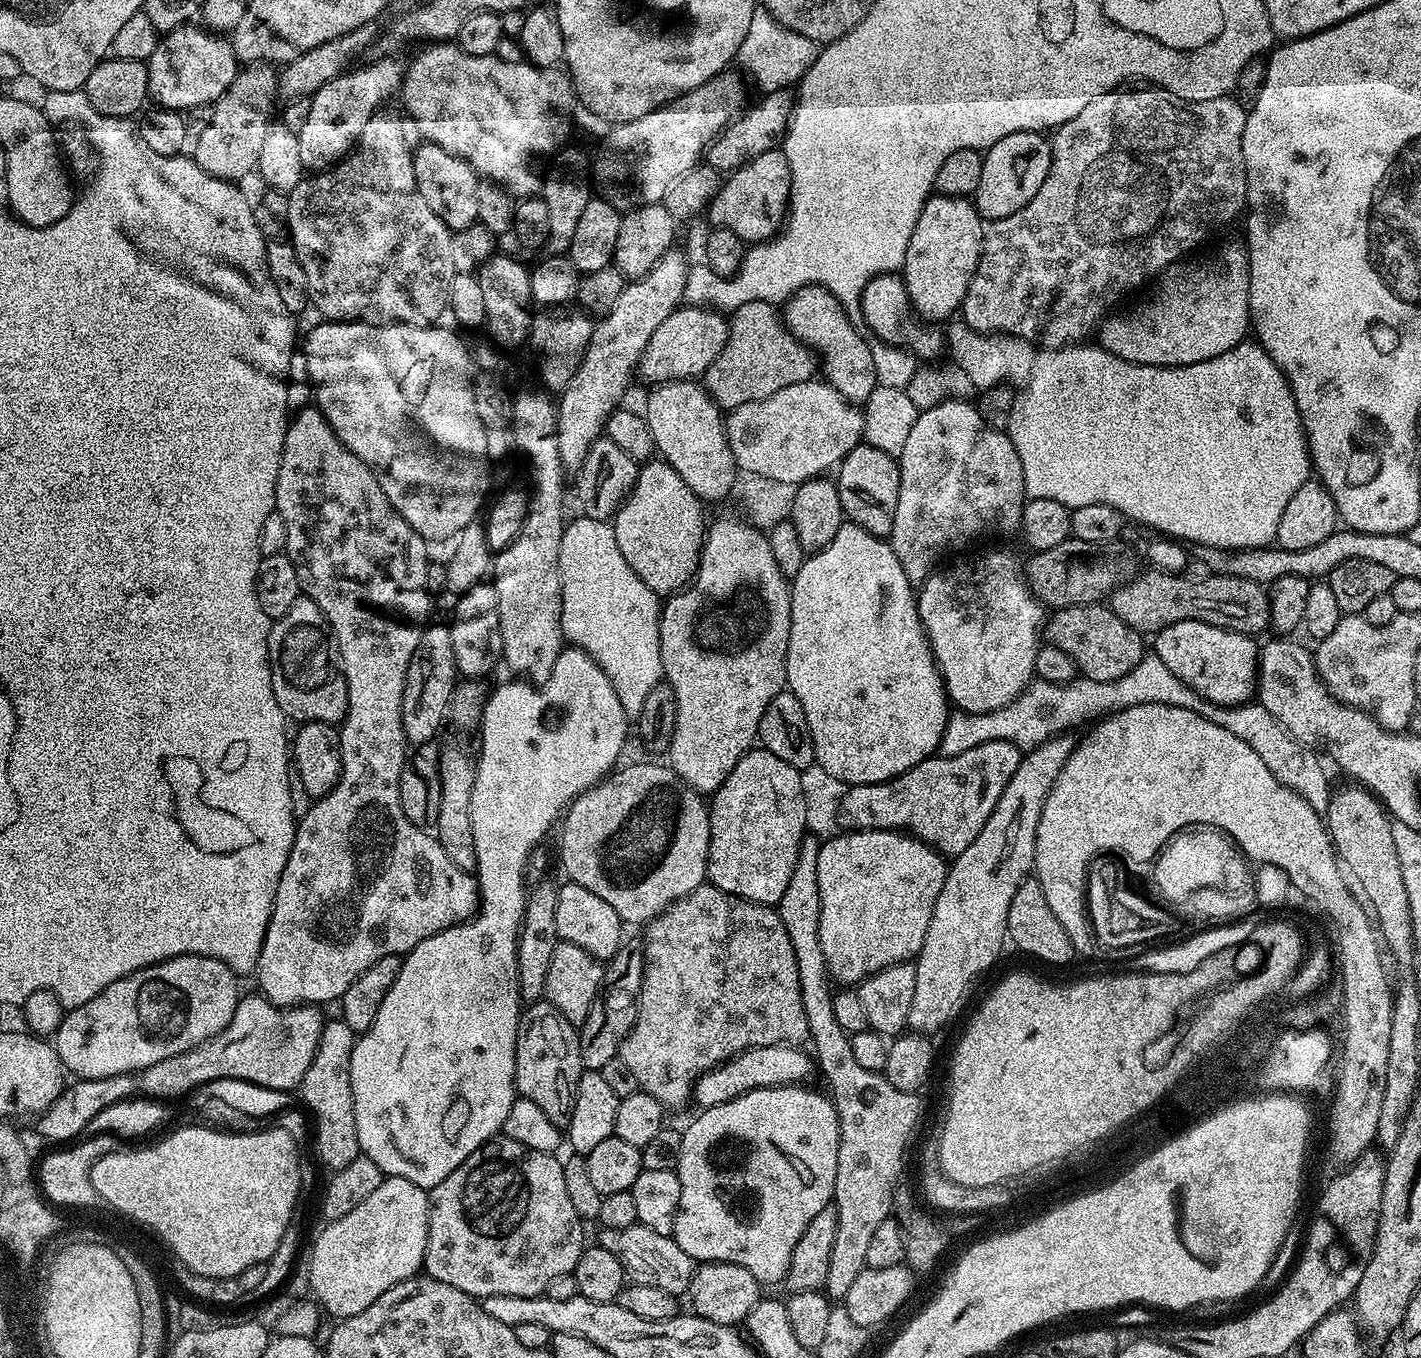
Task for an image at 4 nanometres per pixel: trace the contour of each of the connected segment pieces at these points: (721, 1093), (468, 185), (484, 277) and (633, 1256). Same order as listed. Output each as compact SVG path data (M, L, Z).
M775 1044L774 1046L758 1046L757 1048L747 1048L745 1052L740 1052L736 1056L732 1056L724 1063L716 1065L716 1067L706 1070L697 1078L695 1084L692 1085L692 1100L700 1103L701 1109L713 1108L714 1106L722 1106L722 1102L730 1102L734 1098L738 1098L742 1094L746 1094L750 1090L758 1090L759 1088L777 1088L783 1084L799 1085L808 1075L811 1074L812 1068L814 1072L814 1060L811 1055L804 1053L805 1049L800 1046L787 1044Z
M429 142L415 145L412 161L414 162L414 178L418 182L418 190L422 198L426 198L430 210L442 218L442 222L453 232L461 232L466 226L478 221L478 186L482 183L469 164L462 158L450 154L442 146Z
M493 254L486 263L481 264L478 275L482 282L482 299L486 302L486 332L493 336L501 349L516 348L530 336L534 301L530 290L530 268L512 256Z
M639 1222L622 1230L601 1227L599 1231L599 1247L610 1250L610 1254L618 1258L618 1262L624 1268L625 1277L631 1283L658 1286L658 1290L666 1290L671 1296L677 1298L687 1293L698 1264L690 1254L686 1254L686 1250L682 1250L682 1246L678 1246L675 1238L654 1234L654 1230L642 1226Z

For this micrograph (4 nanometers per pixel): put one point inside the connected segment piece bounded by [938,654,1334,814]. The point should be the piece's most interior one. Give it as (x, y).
(1045, 709)

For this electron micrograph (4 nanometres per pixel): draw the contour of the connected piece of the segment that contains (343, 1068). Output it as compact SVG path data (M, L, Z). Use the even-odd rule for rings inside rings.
M343 1018L329 1019L320 1031L314 1062L306 1070L298 1093L316 1119L316 1152L328 1170L345 1168L362 1153L358 1142L358 1126L354 1122L354 1094L350 1086L350 1058L356 1045L357 1033L346 1026Z

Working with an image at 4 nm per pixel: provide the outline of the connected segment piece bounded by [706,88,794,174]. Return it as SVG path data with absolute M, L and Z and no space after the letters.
M779 88L773 92L765 92L759 97L756 105L745 107L736 119L732 120L720 131L720 135L708 145L706 163L714 166L722 174L731 174L746 166L758 154L766 154L766 150L777 147L783 141L784 133L792 120L794 96L789 89Z

